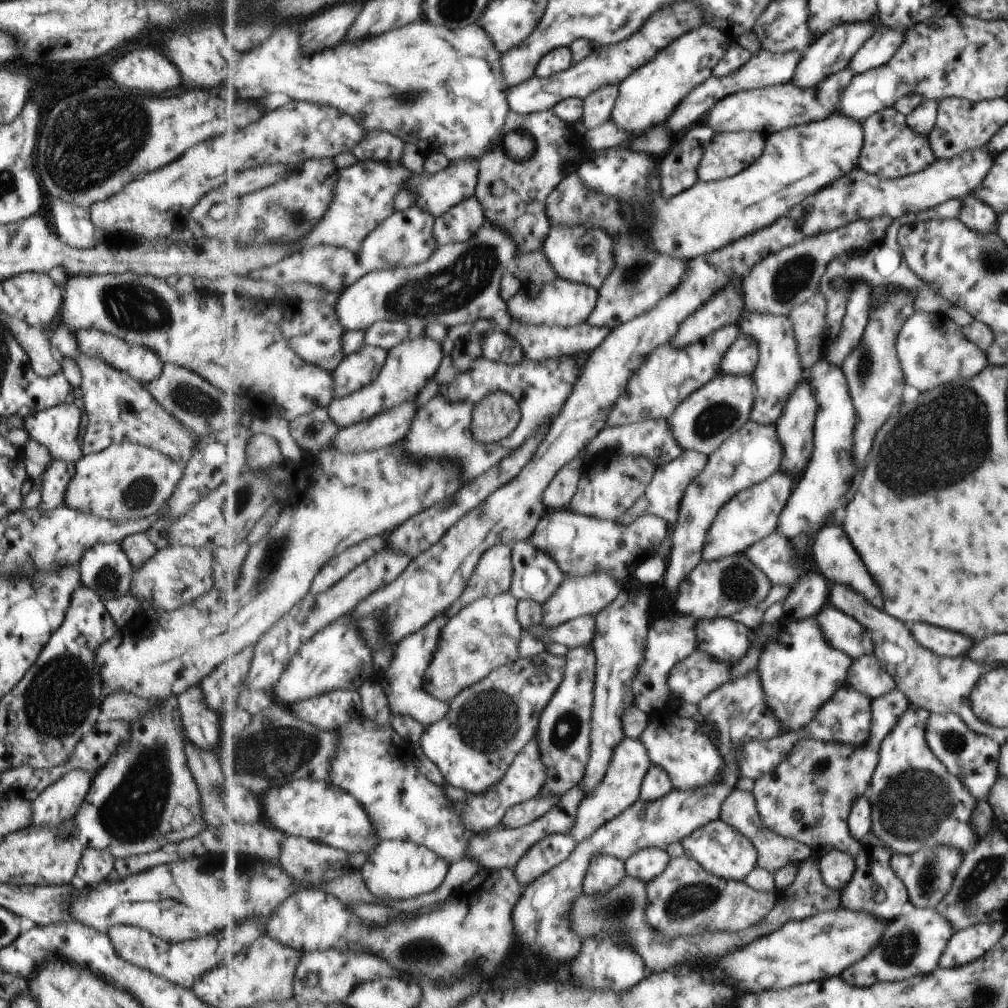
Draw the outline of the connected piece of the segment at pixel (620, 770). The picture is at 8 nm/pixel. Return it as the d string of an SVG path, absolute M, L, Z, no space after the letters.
M625 737L613 754L613 759L603 782L595 788L593 794L589 794L581 802L577 814L577 824L572 832L572 836L578 844L584 843L599 828L604 827L607 822L614 820L640 800L642 785L653 766L644 742L640 739Z

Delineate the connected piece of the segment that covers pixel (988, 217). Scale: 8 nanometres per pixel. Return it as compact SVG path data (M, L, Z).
M970 195L965 196L963 200L964 207L960 209L959 221L981 236L996 232L996 213L985 202Z

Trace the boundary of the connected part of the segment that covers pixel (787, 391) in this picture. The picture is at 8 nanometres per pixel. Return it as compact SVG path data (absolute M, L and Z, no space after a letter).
M751 312L751 314L743 314L736 325L740 328L740 332L751 336L759 346L759 365L753 374L756 392L752 420L761 424L776 424L784 415L789 398L797 391L807 374L801 364L793 322L787 316Z

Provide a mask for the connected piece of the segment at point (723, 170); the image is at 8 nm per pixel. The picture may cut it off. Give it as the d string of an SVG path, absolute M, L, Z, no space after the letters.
M738 131L717 133L706 148L698 173L700 181L721 181L747 170L765 153L765 137L760 133Z

